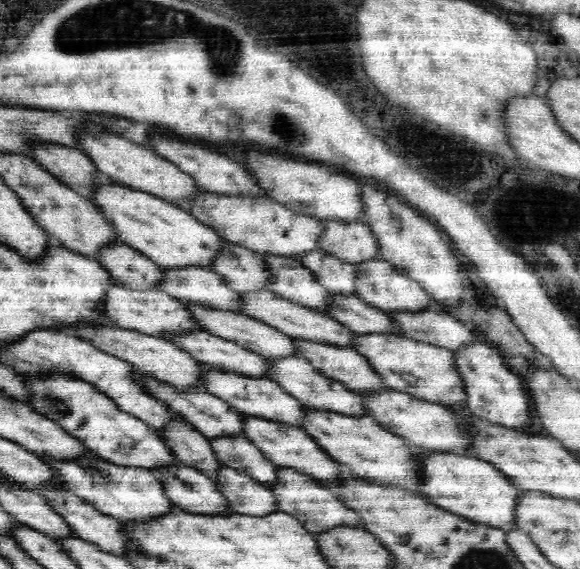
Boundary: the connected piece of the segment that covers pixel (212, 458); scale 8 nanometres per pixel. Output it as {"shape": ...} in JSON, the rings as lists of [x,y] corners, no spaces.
{"shape":[[[184,419],[182,422],[179,420],[170,422],[157,434],[164,439],[164,443],[174,453],[178,463],[199,470],[214,481],[222,464],[214,453],[212,445],[208,443],[208,437],[192,428]]]}

